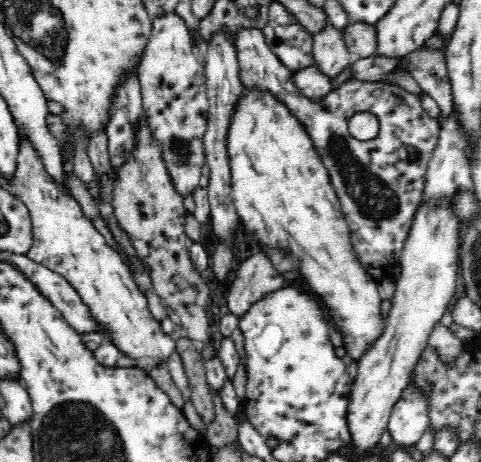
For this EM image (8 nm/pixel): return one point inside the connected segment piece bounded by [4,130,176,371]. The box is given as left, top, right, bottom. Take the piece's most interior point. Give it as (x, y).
(64, 240)

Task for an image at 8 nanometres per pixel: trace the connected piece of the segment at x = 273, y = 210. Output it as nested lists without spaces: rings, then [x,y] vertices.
[[[244,86],[230,116],[226,153],[230,159],[231,197],[239,219],[264,245],[282,249],[288,247],[294,253],[300,264],[295,274],[296,280],[321,297],[343,337],[343,349],[353,361],[360,361],[384,330],[384,318],[380,311],[382,300],[375,280],[365,272],[364,265],[360,264],[353,252],[340,201],[307,128],[275,94],[263,88]]]

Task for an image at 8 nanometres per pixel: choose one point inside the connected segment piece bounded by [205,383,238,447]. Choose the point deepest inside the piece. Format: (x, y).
(222, 429)

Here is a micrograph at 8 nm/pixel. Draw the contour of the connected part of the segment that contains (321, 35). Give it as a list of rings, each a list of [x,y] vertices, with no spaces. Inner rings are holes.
[[[331,23],[323,31],[313,35],[313,57],[315,65],[330,80],[351,66],[355,59],[346,48],[341,29]]]

